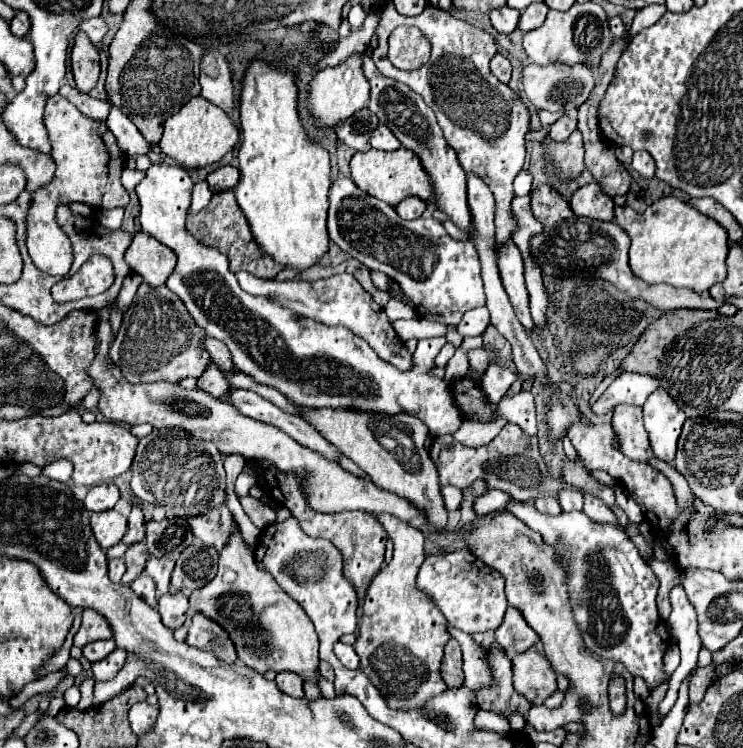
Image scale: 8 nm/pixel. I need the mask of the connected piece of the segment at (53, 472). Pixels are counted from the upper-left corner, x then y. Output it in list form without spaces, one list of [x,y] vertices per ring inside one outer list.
[[[58,460],[58,462],[44,466],[42,474],[46,474],[48,478],[54,478],[58,482],[68,482],[70,474],[72,474],[72,464],[68,460]]]

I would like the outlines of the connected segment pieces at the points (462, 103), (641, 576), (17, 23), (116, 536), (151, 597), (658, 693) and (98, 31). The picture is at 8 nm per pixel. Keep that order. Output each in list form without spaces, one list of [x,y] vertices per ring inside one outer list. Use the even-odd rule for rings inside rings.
[[[384,2],[378,8],[378,28],[368,44],[368,52],[374,58],[376,68],[384,76],[406,84],[424,98],[424,102],[436,112],[444,138],[456,150],[462,168],[466,172],[476,172],[482,176],[482,180],[486,180],[496,198],[496,242],[502,244],[514,230],[514,218],[510,212],[510,202],[514,198],[512,180],[524,166],[524,134],[528,132],[530,116],[520,96],[506,84],[498,82],[488,68],[490,58],[496,54],[494,38],[488,32],[442,10],[430,10],[408,18],[398,14],[392,2]],[[396,26],[416,26],[422,30],[432,46],[432,58],[428,64],[412,72],[394,68],[394,64],[388,60],[388,36]]]
[[[512,500],[508,510],[532,530],[540,532],[546,544],[554,548],[556,562],[566,576],[570,608],[586,648],[602,658],[624,664],[632,676],[644,678],[650,690],[662,684],[666,680],[662,656],[670,644],[670,634],[656,608],[658,580],[634,542],[618,528],[594,522],[584,512],[574,510],[548,516],[518,500]]]
[[[16,12],[16,16],[10,20],[10,32],[14,32],[16,36],[26,36],[28,28],[30,28],[30,20],[26,12]]]
[[[116,510],[92,514],[90,524],[92,524],[92,532],[104,552],[110,546],[116,546],[122,540],[122,536],[126,534],[126,518],[122,514],[118,514]]]
[[[140,574],[132,584],[130,584],[130,588],[148,604],[148,606],[156,606],[156,584],[154,584],[154,580],[150,580],[150,576],[146,576],[146,574]]]
[[[668,682],[666,684],[662,684],[662,686],[658,686],[646,700],[644,700],[644,704],[646,704],[646,708],[648,708],[648,712],[658,712],[658,704],[664,700],[664,696],[666,696],[666,690],[668,690]]]
[[[94,18],[94,20],[84,20],[84,24],[78,26],[78,30],[86,32],[86,36],[88,36],[94,44],[98,44],[98,42],[102,40],[102,36],[108,32],[108,26],[106,26],[106,22],[104,22],[102,18]]]

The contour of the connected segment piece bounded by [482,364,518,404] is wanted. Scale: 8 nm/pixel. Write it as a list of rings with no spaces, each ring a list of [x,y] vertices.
[[[494,364],[492,368],[486,370],[486,374],[482,378],[482,390],[492,400],[492,404],[496,404],[496,402],[502,400],[502,396],[506,394],[506,390],[510,388],[510,384],[516,378],[518,376],[514,372],[510,372],[508,368],[502,368],[500,364]]]

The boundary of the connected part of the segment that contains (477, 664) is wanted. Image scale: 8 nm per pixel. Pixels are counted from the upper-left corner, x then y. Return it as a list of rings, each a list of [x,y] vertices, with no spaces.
[[[452,626],[448,628],[448,632],[452,634],[452,638],[456,638],[460,642],[460,648],[464,654],[464,676],[466,676],[464,684],[472,692],[478,692],[478,690],[490,686],[494,682],[494,676],[492,676],[492,668],[490,668],[490,660],[488,660],[488,648],[478,644],[470,634],[460,632]]]

